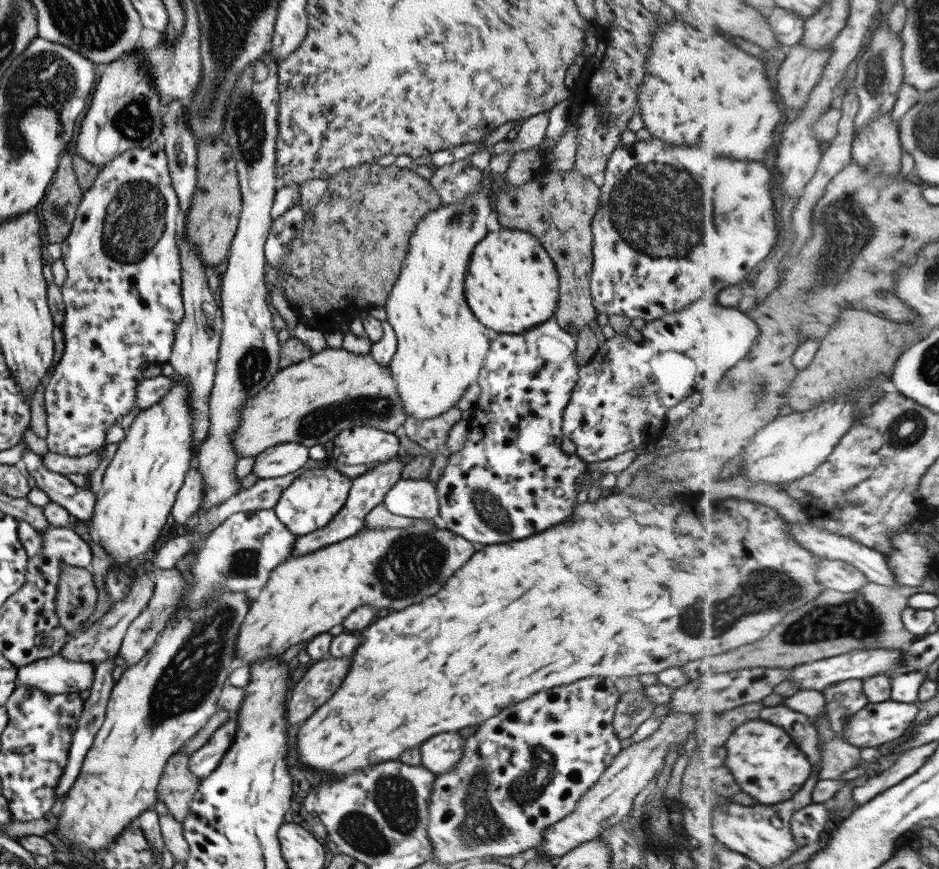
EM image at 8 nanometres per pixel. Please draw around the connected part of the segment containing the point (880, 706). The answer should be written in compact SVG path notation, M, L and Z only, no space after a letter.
M887 702L869 703L853 715L846 728L847 742L861 748L876 748L891 742L893 745L908 734L919 714L916 703Z

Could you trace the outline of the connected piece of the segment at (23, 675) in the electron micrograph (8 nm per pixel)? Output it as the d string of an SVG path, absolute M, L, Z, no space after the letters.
M58 655L16 668L16 682L44 693L79 693L93 680L94 663L71 662Z

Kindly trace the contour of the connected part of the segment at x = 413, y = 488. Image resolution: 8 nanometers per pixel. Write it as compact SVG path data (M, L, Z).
M425 479L401 480L384 496L382 504L389 512L413 519L438 519L435 485Z

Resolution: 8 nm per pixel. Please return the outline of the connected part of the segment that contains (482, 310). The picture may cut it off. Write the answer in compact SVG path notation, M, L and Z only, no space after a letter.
M500 227L497 231L489 231L471 251L470 261L467 265L467 270L464 278L463 294L465 302L469 306L469 310L475 316L475 319L485 328L491 330L492 334L519 334L531 327L535 327L544 321L547 321L554 314L556 303L558 302L558 276L553 264L553 261L549 258L549 255L545 252L545 249L540 245L540 242L532 237L531 234L523 232L517 229L508 229Z

